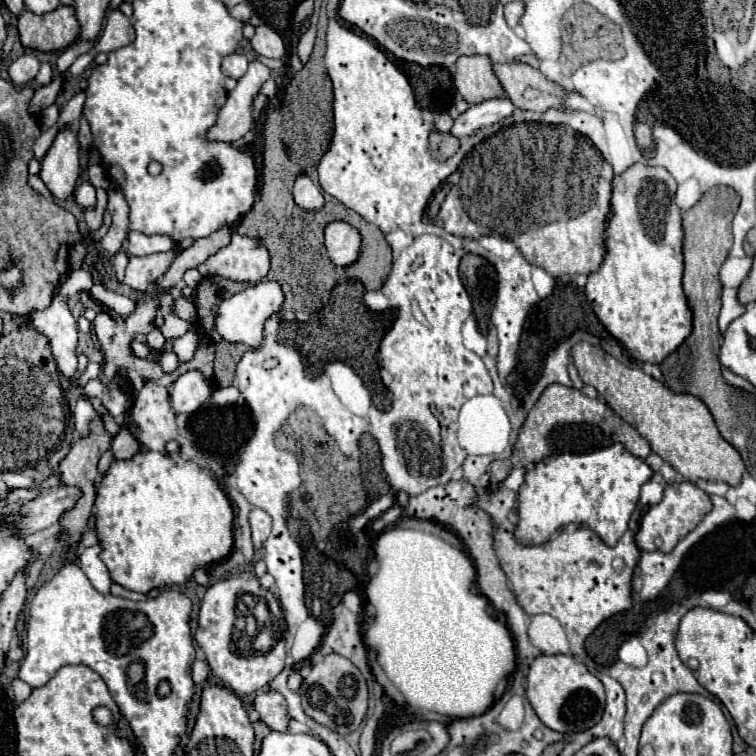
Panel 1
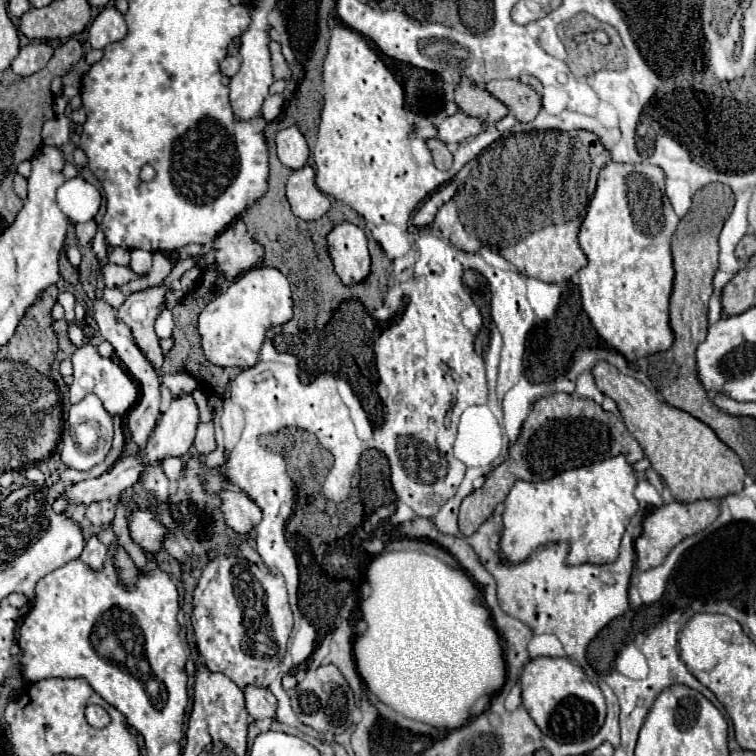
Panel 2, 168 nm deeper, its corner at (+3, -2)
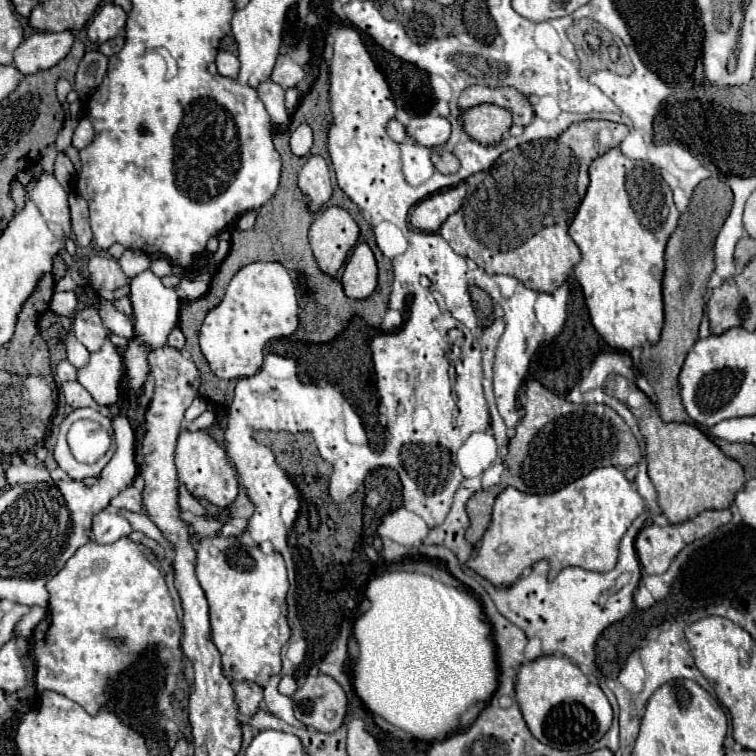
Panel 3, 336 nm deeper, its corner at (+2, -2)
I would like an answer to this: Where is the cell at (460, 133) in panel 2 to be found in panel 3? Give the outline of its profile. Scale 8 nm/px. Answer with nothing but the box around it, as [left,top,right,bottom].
[406,114,450,148]

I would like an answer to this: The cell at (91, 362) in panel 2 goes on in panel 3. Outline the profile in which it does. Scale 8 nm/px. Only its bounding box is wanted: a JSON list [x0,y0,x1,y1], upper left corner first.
[78,338,122,406]

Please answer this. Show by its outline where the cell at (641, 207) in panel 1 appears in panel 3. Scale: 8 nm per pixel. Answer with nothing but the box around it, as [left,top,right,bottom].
[570,148,680,352]

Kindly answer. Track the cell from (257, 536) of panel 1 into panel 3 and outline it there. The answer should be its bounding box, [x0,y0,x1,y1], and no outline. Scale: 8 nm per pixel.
[176,430,238,508]

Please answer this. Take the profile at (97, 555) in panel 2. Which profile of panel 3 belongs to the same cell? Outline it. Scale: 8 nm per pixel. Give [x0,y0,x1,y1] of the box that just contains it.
[92,510,132,544]

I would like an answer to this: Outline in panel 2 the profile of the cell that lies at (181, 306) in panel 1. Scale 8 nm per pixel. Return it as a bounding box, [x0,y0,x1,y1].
[117,257,196,368]

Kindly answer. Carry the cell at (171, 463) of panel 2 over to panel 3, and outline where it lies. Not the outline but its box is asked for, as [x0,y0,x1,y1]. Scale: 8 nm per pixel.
[178,486,206,516]

